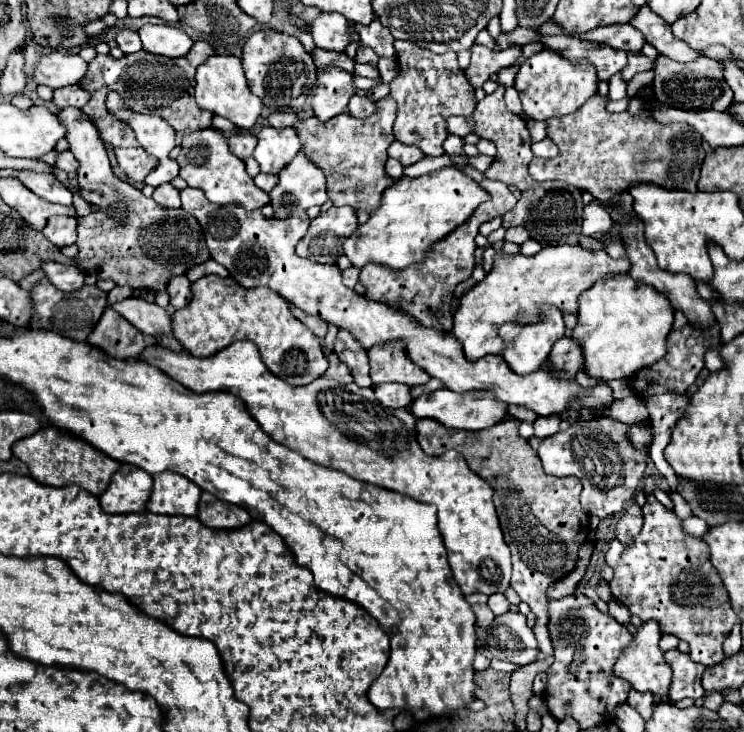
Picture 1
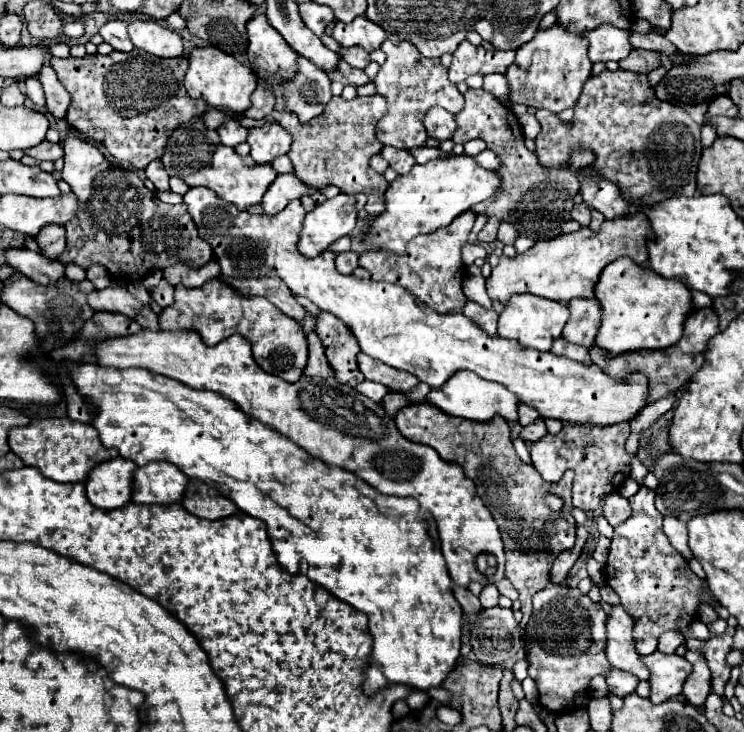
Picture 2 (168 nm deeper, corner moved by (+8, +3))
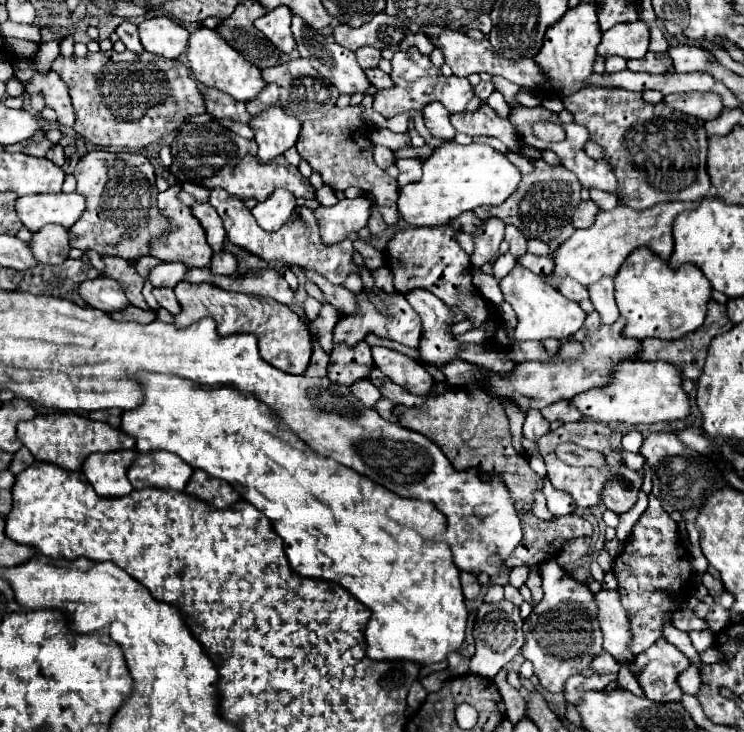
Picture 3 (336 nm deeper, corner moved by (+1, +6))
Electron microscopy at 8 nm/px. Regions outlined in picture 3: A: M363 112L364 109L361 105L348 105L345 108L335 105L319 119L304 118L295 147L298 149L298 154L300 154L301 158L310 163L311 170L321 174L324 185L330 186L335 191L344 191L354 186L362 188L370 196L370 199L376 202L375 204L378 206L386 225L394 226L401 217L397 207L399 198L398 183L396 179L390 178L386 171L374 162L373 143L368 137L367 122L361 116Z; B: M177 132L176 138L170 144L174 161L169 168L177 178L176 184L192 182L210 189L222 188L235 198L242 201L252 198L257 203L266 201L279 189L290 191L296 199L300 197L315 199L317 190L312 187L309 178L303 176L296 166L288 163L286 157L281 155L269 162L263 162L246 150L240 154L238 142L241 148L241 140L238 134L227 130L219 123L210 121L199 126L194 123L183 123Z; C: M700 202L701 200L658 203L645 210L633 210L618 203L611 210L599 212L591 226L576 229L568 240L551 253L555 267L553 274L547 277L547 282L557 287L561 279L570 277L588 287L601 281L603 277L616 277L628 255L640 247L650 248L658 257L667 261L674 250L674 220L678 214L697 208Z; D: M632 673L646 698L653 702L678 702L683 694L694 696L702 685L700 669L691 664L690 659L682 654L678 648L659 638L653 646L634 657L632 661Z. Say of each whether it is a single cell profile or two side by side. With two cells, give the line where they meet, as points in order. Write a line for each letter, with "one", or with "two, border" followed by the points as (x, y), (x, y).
A: one
B: one
C: one
D: two, border (690, 662), (677, 676), (677, 685), (683, 693)

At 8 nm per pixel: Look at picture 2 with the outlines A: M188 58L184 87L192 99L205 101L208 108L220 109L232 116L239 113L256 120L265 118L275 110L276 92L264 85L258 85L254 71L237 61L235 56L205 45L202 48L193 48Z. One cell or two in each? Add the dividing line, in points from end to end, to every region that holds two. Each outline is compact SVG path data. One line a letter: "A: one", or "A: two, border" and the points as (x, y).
A: two, border (258, 85), (252, 92), (251, 104), (244, 114)

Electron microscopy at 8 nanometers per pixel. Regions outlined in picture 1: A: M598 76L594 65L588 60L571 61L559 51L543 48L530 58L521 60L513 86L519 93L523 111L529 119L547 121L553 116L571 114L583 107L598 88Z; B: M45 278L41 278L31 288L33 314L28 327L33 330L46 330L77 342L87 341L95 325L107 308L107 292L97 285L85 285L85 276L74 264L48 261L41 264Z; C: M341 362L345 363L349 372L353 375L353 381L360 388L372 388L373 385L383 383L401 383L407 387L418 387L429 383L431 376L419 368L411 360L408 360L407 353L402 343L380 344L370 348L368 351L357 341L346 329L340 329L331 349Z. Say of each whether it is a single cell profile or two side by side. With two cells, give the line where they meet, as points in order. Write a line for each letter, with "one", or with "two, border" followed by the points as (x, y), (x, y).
A: one
B: two, border (45, 277), (65, 292), (84, 285)
C: two, border (368, 351), (369, 376), (374, 384)

